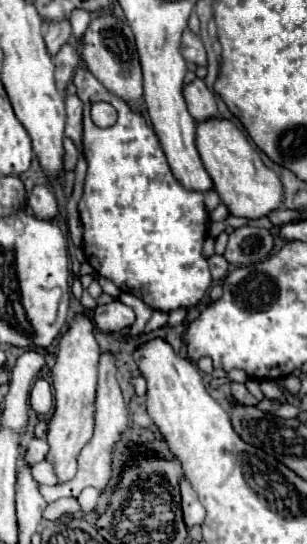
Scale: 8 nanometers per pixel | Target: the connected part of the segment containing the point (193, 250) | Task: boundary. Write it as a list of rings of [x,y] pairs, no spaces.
[[[80,67],[74,73],[76,95],[82,99],[84,157],[88,161],[88,173],[84,183],[84,195],[78,203],[78,213],[84,225],[84,255],[88,263],[104,277],[112,279],[122,291],[138,295],[148,307],[158,311],[174,311],[178,307],[196,305],[212,285],[208,261],[202,255],[202,245],[208,235],[208,213],[202,201],[200,191],[184,189],[166,161],[166,155],[160,147],[160,141],[148,123],[144,113],[128,111],[128,119],[108,129],[100,129],[90,119],[90,107],[94,101],[112,101],[116,107],[116,97],[108,91],[94,95],[86,87],[86,69]]]

